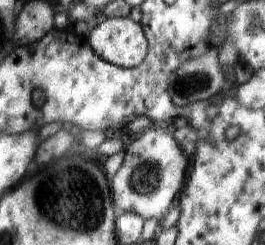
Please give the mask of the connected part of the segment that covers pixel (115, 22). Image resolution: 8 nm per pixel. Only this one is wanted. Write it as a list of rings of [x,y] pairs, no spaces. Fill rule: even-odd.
[[[130,17],[101,18],[88,36],[94,54],[120,68],[136,68],[148,54],[144,29]]]

